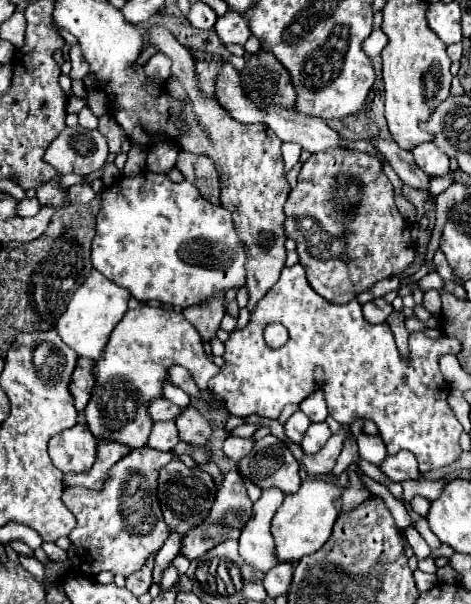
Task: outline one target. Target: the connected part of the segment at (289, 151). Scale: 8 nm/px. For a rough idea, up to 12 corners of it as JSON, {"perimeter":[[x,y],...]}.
{"perimeter":[[286,142],[281,147],[287,174],[299,161],[302,147]]}

